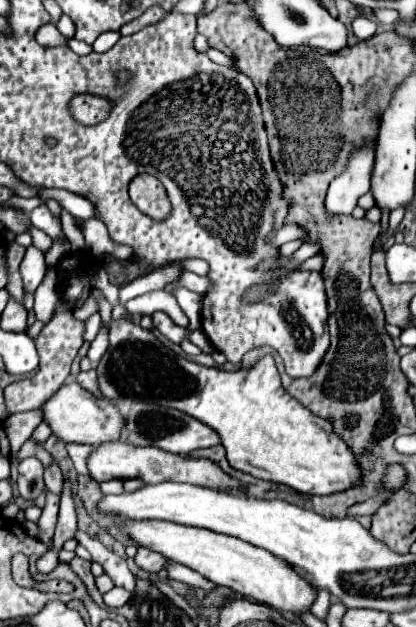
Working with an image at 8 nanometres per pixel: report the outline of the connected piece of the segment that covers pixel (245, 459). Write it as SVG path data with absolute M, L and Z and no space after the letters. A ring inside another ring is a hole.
M120 319L112 323L110 347L98 365L98 383L104 397L108 397L110 401L136 399L136 401L156 403L162 407L184 411L196 417L198 421L204 421L220 435L222 445L226 447L228 461L234 469L246 471L264 481L284 483L296 489L298 493L304 495L342 493L344 489L352 489L352 485L358 485L364 475L364 469L362 465L358 465L356 455L348 449L348 445L344 445L344 441L340 441L340 437L336 437L332 423L328 419L316 417L284 391L272 355L260 359L252 371L240 369L230 373L222 369L210 369L190 363L184 357L172 353L170 349L160 345L160 341L156 341L152 331L142 329L138 323Z

